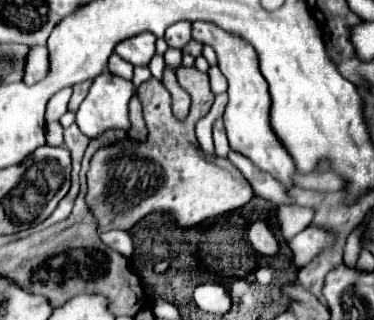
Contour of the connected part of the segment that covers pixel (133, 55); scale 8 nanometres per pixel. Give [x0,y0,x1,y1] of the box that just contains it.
[114,33,156,65]

